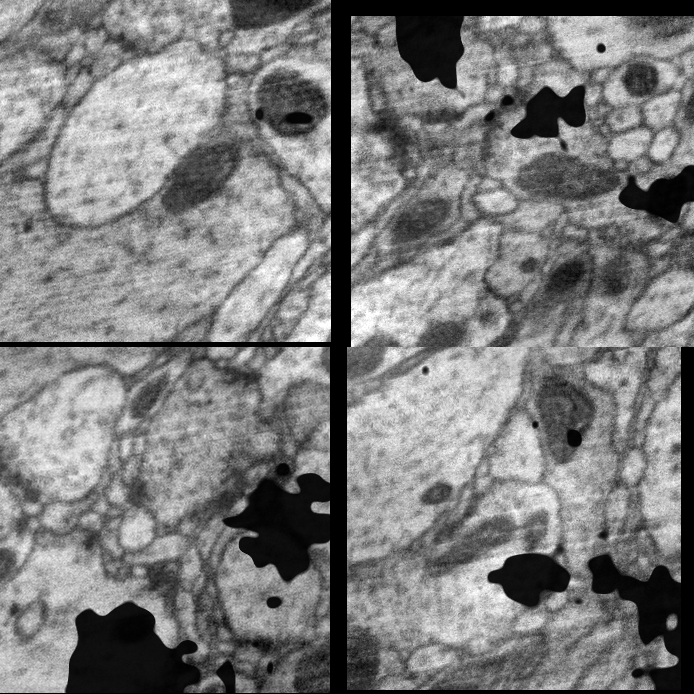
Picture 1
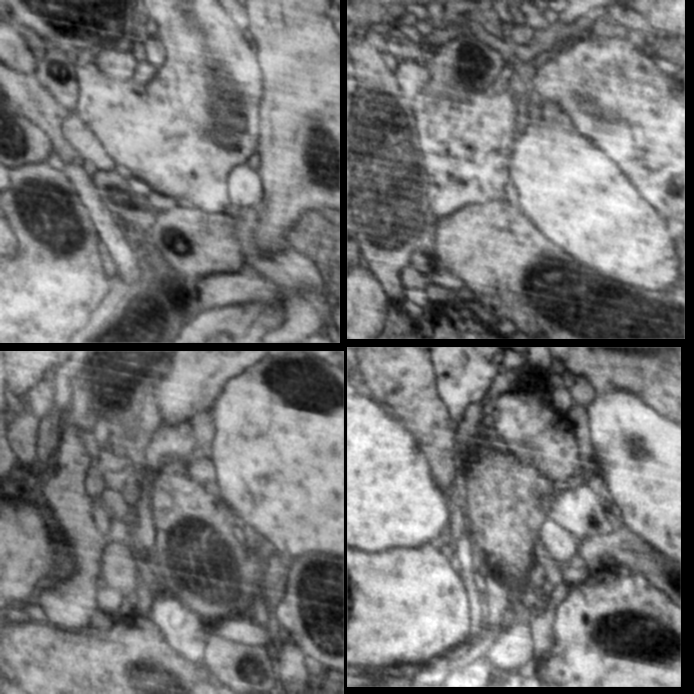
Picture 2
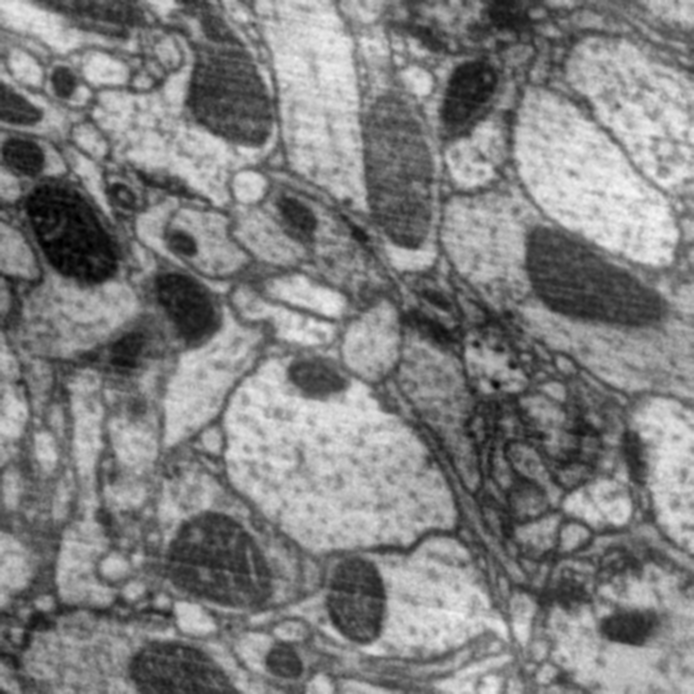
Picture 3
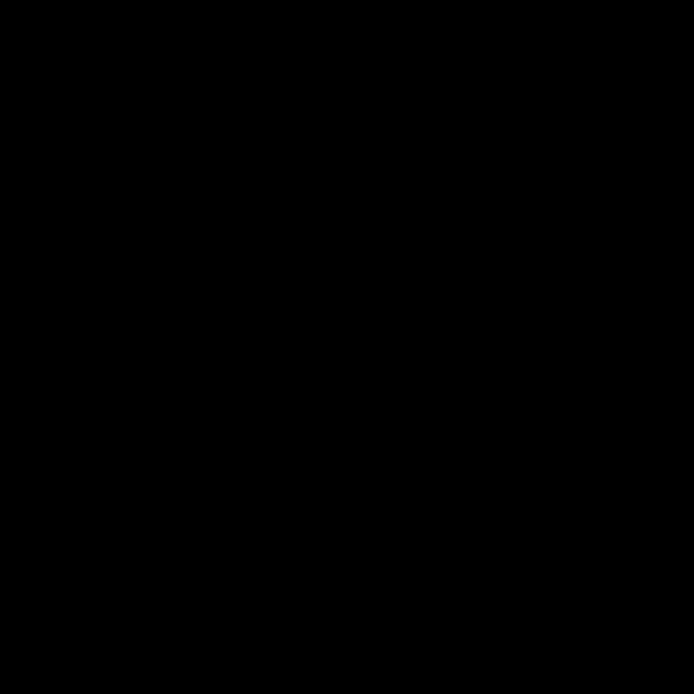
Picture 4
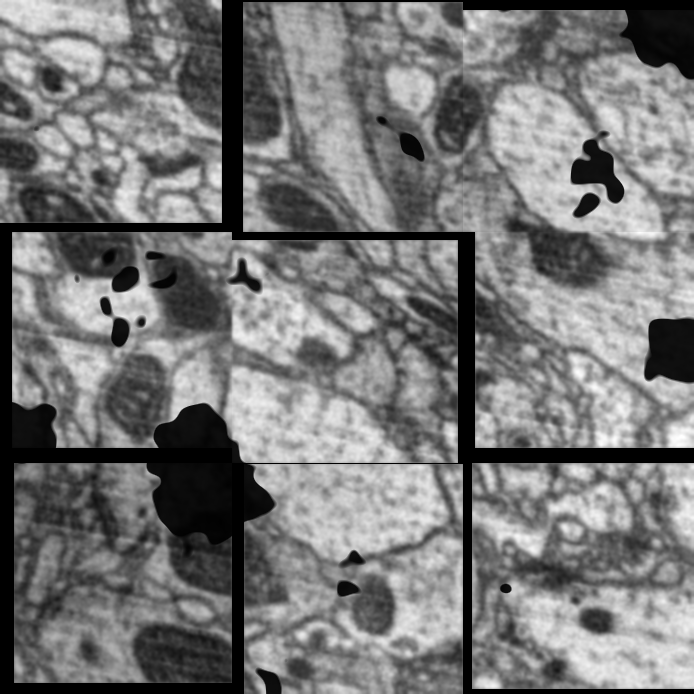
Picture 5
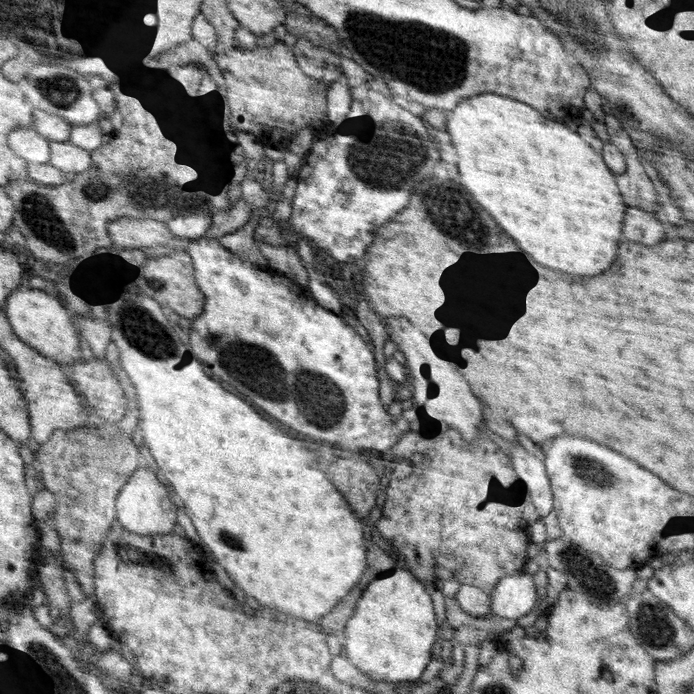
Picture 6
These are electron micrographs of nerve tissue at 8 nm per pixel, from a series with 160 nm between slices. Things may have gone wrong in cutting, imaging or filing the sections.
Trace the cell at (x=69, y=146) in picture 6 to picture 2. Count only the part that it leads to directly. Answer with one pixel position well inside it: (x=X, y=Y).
(x=86, y=143)

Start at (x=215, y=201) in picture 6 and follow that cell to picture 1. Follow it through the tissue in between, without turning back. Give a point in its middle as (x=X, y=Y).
(x=542, y=148)

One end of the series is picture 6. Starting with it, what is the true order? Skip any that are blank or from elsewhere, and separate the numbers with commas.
6, 1, 5, 3, 2

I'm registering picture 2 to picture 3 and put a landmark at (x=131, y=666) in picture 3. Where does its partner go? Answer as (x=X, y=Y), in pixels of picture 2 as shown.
(x=104, y=668)

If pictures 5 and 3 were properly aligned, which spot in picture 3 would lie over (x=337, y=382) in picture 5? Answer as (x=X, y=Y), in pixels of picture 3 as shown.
(x=343, y=374)

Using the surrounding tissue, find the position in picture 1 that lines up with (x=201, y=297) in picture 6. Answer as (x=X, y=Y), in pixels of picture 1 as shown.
(x=498, y=275)

